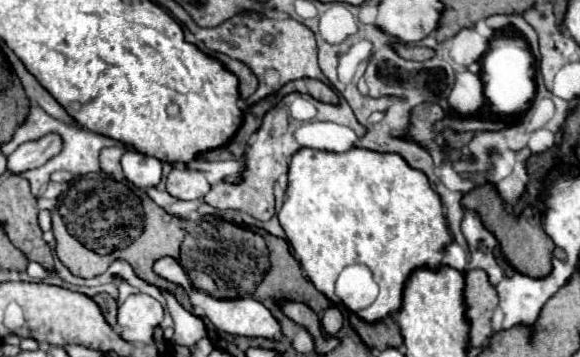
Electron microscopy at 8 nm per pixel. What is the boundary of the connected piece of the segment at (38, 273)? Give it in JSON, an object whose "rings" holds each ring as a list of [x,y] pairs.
{"rings":[[[29,262],[26,273],[28,276],[34,279],[46,279],[50,278],[51,276],[56,276],[56,271],[53,269],[53,271],[46,271],[40,264],[36,262]]]}

